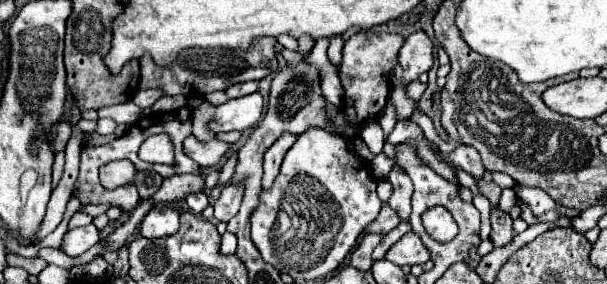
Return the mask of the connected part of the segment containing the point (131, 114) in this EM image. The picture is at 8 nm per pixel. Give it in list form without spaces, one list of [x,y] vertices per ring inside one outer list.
[[[127,101],[127,103],[121,103],[121,105],[113,105],[113,107],[101,107],[97,111],[99,117],[111,117],[117,123],[125,123],[125,125],[133,125],[139,119],[141,113],[143,113],[143,109],[137,107],[133,101]]]

